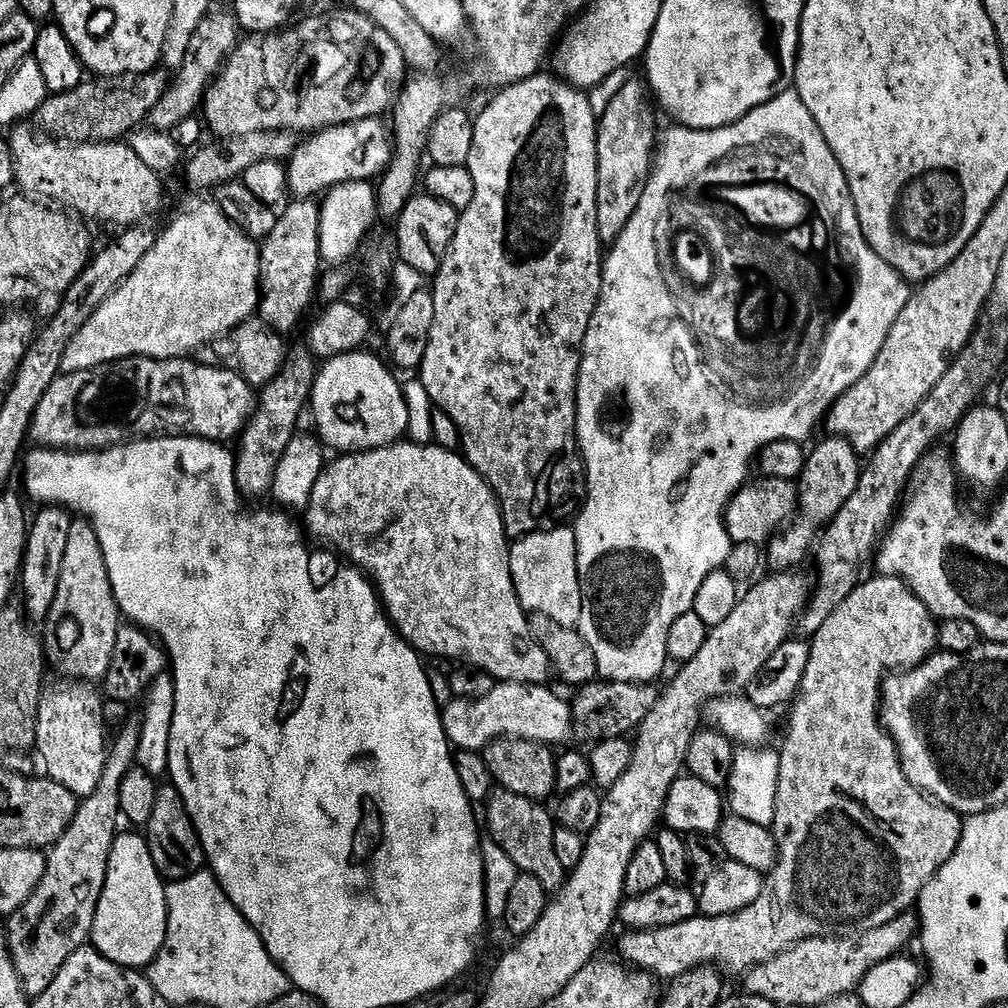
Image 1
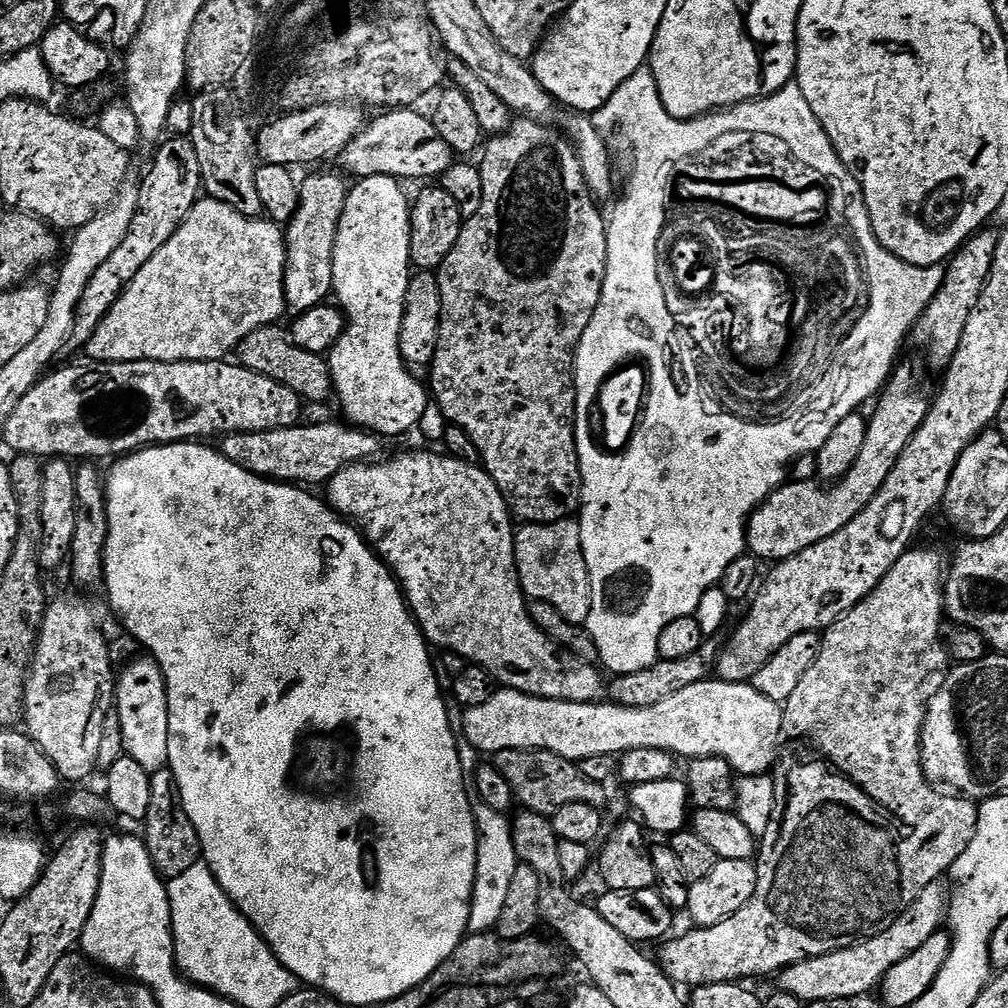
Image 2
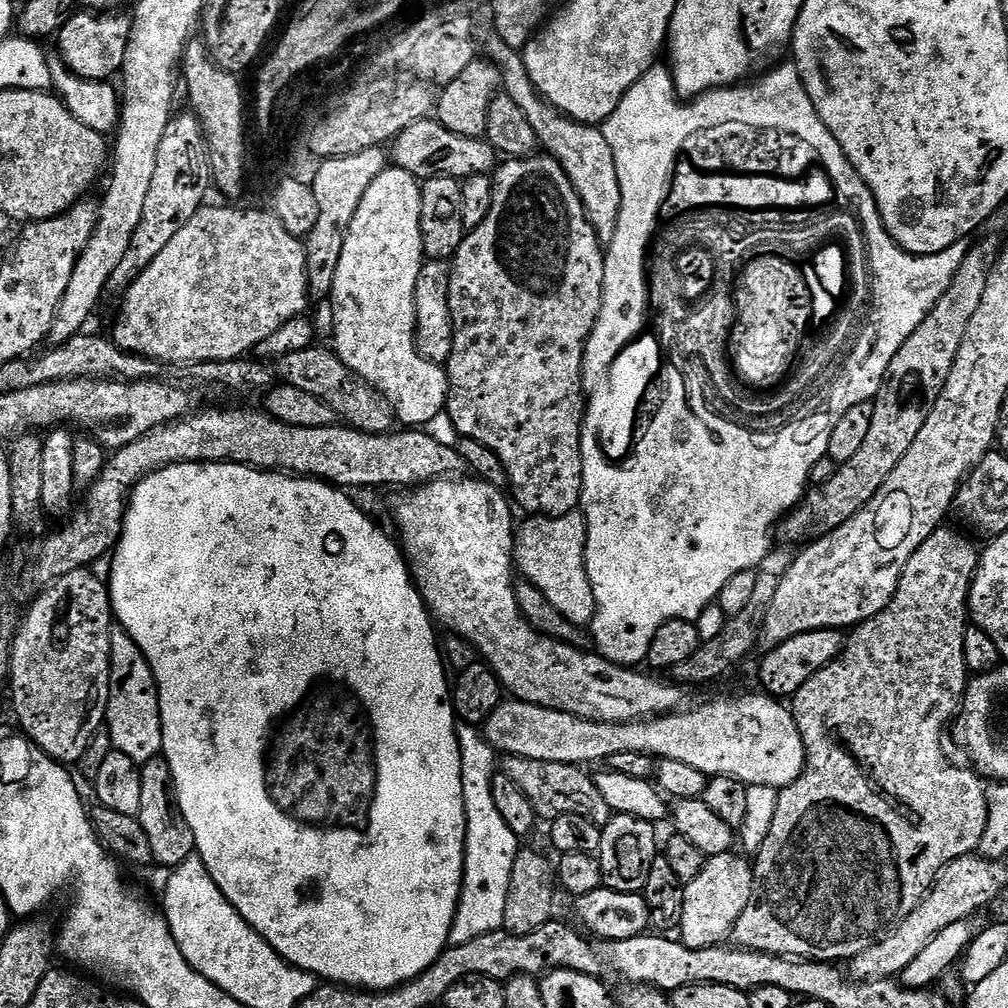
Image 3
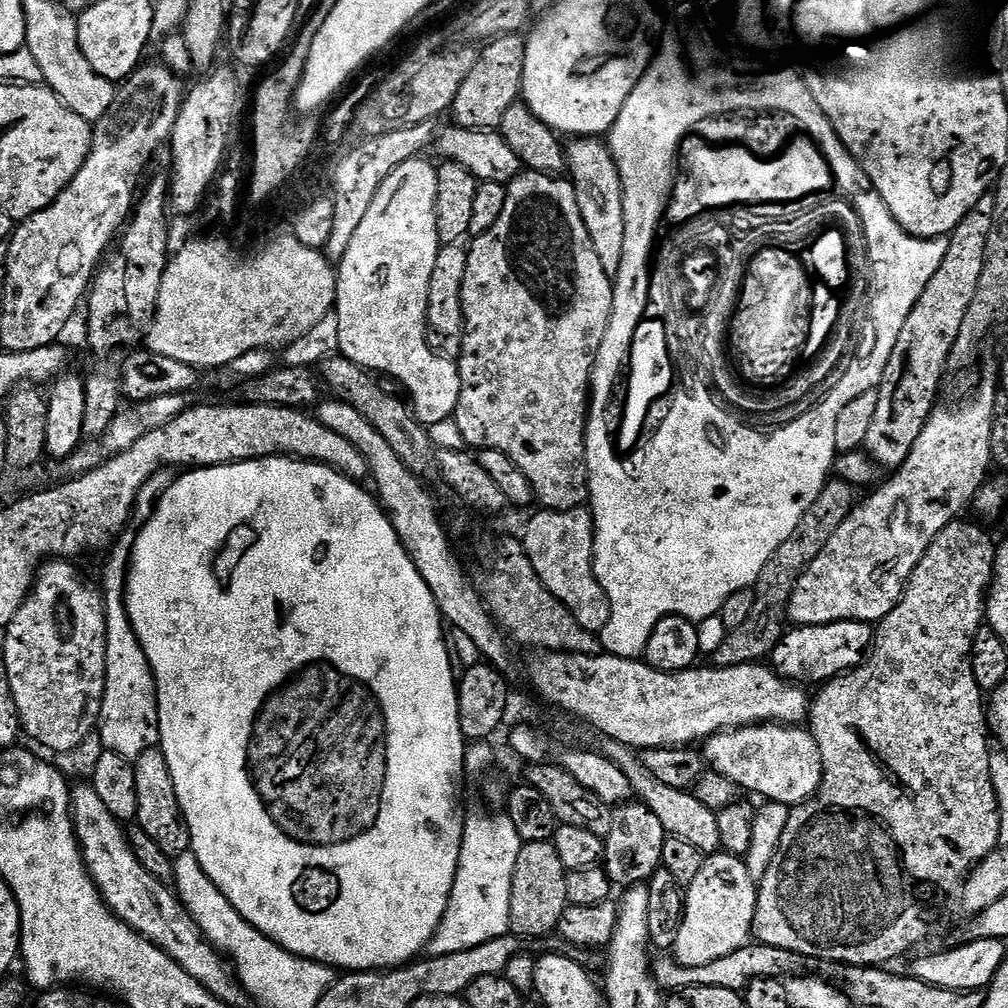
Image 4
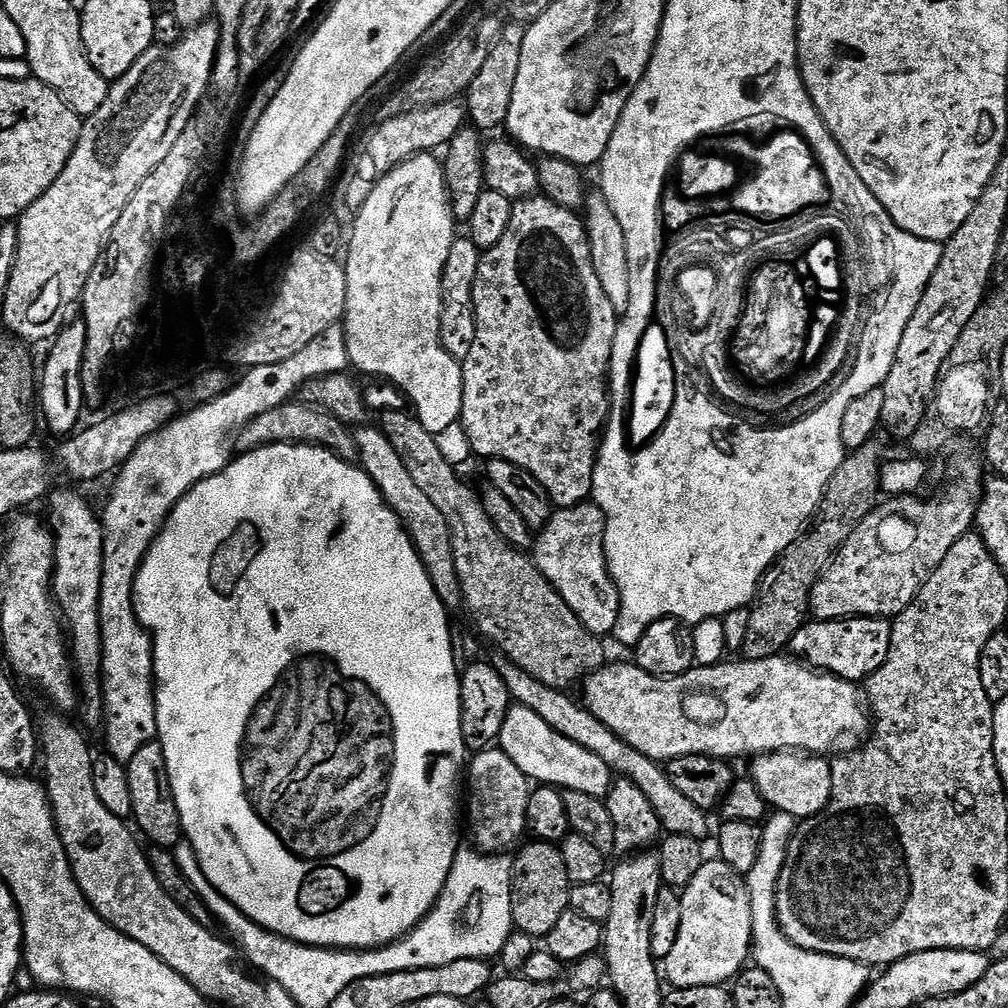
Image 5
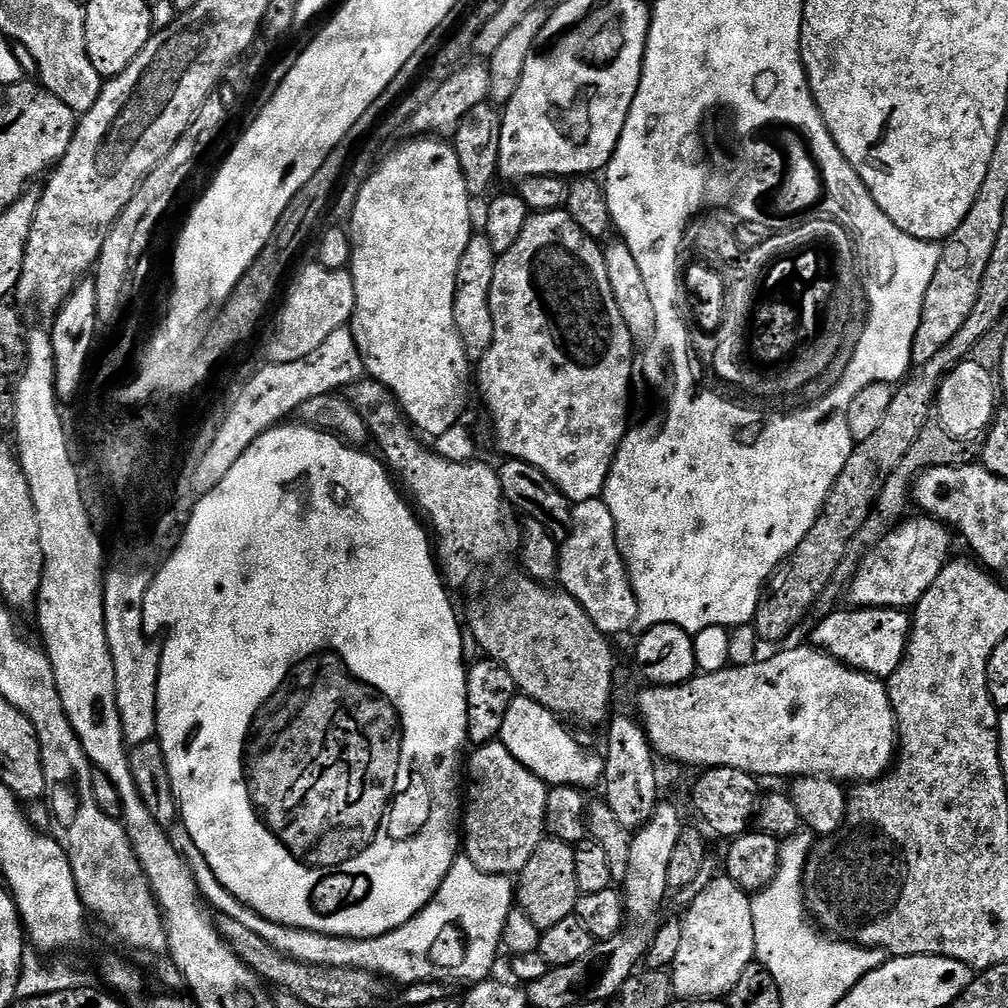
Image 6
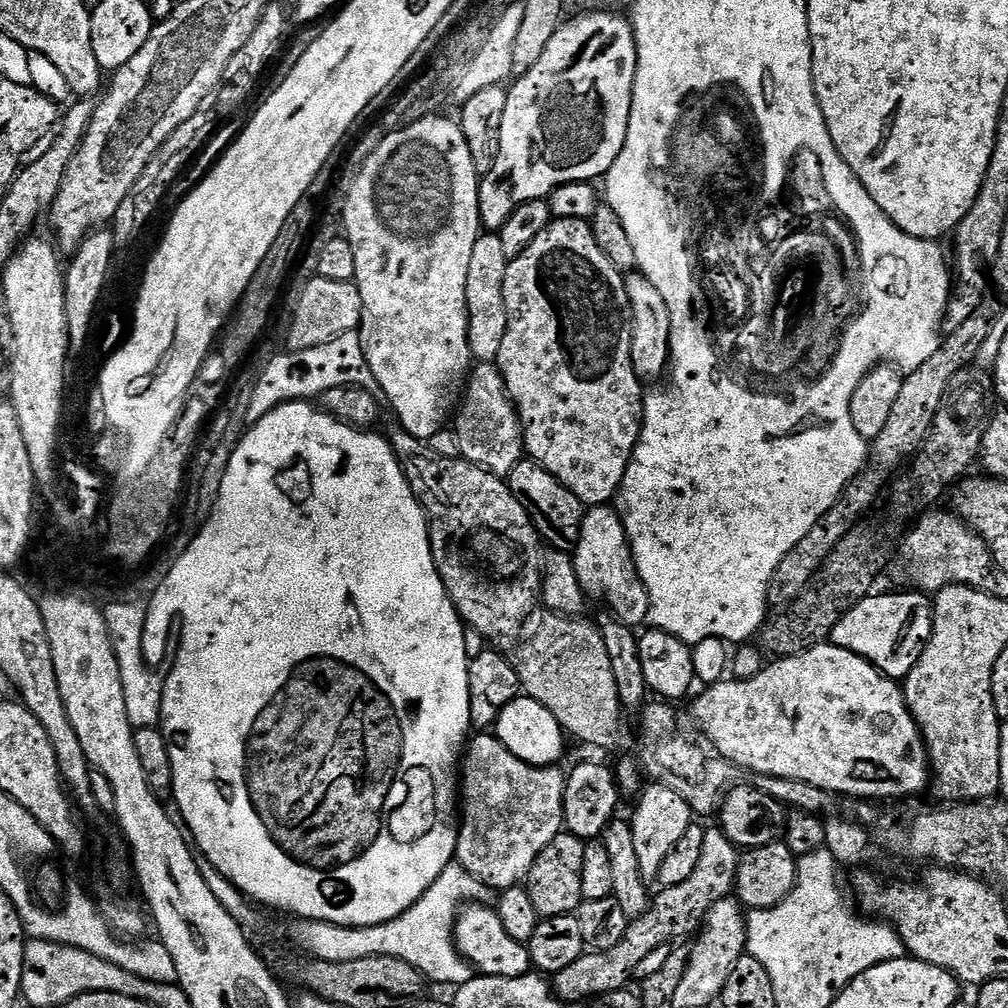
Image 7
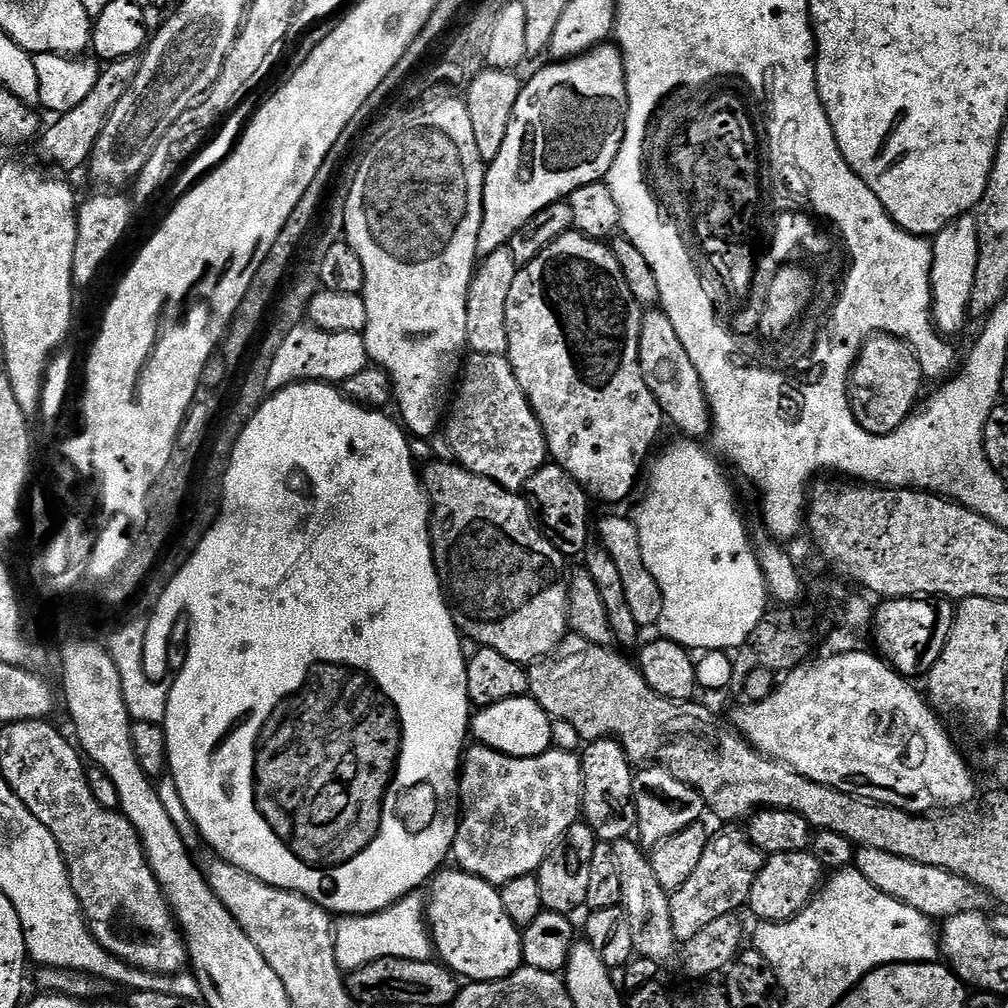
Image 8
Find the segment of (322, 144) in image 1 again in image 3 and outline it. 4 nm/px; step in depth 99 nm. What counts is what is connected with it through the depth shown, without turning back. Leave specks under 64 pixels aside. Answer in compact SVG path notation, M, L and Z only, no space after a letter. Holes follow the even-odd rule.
M425 118L406 126L390 144L390 160L393 165L406 170L411 176L427 178L430 176L453 176L465 181L470 176L491 173L498 164L498 153L487 139L466 138L446 130L435 118Z

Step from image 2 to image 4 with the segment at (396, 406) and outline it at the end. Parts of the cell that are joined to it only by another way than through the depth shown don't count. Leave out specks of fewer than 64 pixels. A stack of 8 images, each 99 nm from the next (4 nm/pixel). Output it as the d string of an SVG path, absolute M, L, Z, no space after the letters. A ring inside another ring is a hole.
M424 158L407 160L398 170L382 182L382 186L374 194L370 202L370 208L366 210L366 218L354 230L354 238L350 238L350 246L346 246L346 254L338 262L336 274L336 300L334 303L334 315L338 322L338 342L340 343L339 355L345 356L350 362L368 369L373 374L381 372L384 376L389 376L392 380L397 380L406 391L412 395L410 408L417 420L425 426L431 426L434 422L453 419L456 407L458 406L458 394L460 393L460 369L449 357L437 356L428 345L428 324L427 324L427 304L429 276L434 268L434 258L438 258L441 250L441 242L437 238L436 226L436 168L428 165Z

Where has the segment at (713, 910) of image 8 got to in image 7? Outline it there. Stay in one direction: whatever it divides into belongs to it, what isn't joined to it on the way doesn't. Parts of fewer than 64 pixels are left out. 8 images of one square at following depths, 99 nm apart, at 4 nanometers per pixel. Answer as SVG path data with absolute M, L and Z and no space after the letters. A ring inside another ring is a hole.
M712 826L712 829L709 827L702 838L702 859L698 861L698 870L694 870L686 882L678 882L678 886L660 888L647 914L631 921L621 941L612 949L585 951L578 962L555 973L550 983L557 997L565 1002L588 1000L591 996L604 998L609 992L629 987L633 983L638 962L642 962L658 946L683 941L680 940L683 936L690 935L692 931L695 933L704 924L709 910L719 900L733 895L740 857L736 845L730 842L730 838L726 838L719 826Z

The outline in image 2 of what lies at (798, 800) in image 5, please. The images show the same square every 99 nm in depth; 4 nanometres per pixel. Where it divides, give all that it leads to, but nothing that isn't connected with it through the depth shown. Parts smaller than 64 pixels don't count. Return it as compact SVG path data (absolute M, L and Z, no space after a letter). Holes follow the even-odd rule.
M709 678L702 682L694 682L694 686L686 686L686 690L681 690L679 694L673 694L670 698L665 698L663 702L658 702L658 706L646 706L645 708L624 708L621 704L611 702L597 702L594 704L579 704L578 702L562 702L561 700L547 700L541 696L531 696L525 692L516 692L512 688L501 687L486 702L482 702L482 706L474 706L467 709L464 714L464 730L463 739L467 743L476 747L477 753L495 754L502 750L510 750L511 748L537 748L543 752L553 752L567 760L582 761L586 758L598 758L598 754L610 754L619 757L621 754L630 750L662 750L663 752L672 753L673 757L688 756L687 758L695 758L697 756L722 756L724 760L730 762L732 768L735 768L741 777L758 776L767 773L768 768L772 768L776 764L776 759L780 756L780 747L786 744L786 712L781 705L774 703L770 698L766 698L766 694L758 694L758 690L754 690L752 683L735 684L734 682L726 682L719 678Z

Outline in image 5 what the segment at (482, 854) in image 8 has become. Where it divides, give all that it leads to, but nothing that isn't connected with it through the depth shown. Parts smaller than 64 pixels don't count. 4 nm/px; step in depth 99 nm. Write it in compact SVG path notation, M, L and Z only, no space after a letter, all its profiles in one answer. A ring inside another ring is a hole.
M485 748L471 757L466 768L466 796L467 792L466 828L472 831L479 851L504 854L509 851L507 848L515 849L525 839L523 836L528 832L526 808L532 788L528 776L514 766L512 759L501 748Z

